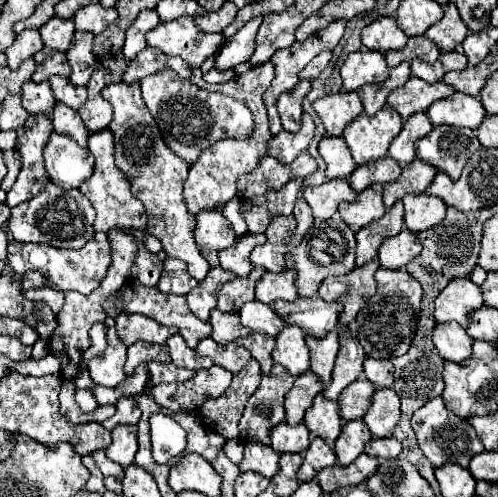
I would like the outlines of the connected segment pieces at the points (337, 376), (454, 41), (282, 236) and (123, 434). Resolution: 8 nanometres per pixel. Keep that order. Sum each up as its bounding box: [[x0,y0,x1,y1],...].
[[323,329,365,401],[427,1,469,51],[251,215,295,273],[105,425,137,467]]

